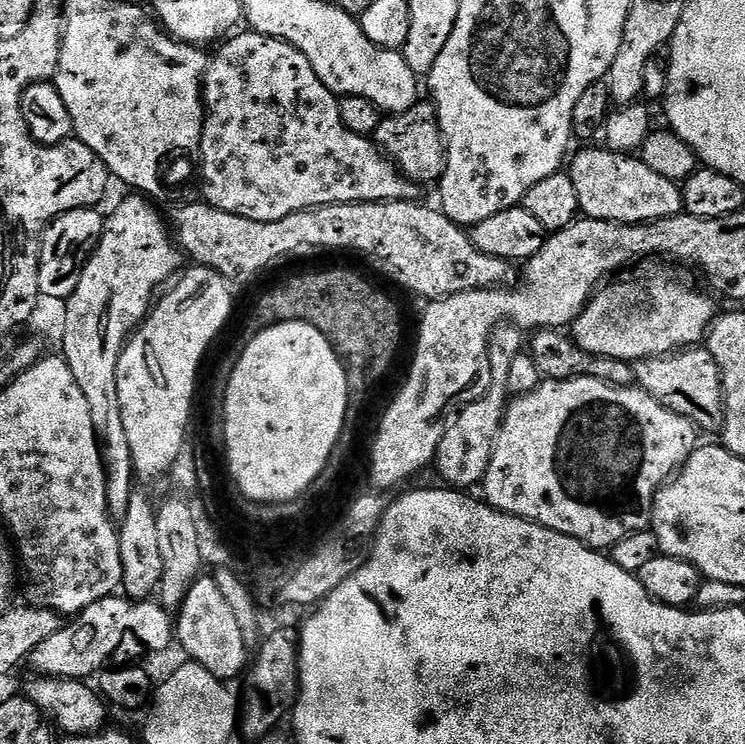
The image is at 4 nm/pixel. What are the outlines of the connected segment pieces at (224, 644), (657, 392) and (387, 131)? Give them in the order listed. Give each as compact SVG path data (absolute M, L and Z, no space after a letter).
M208 574L201 575L195 580L192 588L186 594L184 604L179 608L178 615L174 620L174 636L182 647L185 648L192 662L201 664L218 678L225 682L233 682L244 672L244 667L249 667L250 645L226 602L225 595L216 585L215 579Z
M707 347L685 348L670 356L651 356L635 365L636 384L649 392L662 406L684 416L701 433L719 433L724 427L724 380L718 362Z
M417 102L410 110L385 115L375 130L374 139L380 151L413 181L436 182L444 173L446 145L444 135L440 132L440 119L437 116L436 106L431 102L425 104Z

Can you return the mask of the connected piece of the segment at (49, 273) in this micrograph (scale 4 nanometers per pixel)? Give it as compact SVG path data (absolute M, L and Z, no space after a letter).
M75 208L56 217L45 228L43 236L40 237L40 261L38 262L38 290L45 301L60 300L59 302L66 302L70 298L70 294L74 294L74 290L78 290L82 270L96 252L104 233L105 217L99 216L98 213L96 208Z

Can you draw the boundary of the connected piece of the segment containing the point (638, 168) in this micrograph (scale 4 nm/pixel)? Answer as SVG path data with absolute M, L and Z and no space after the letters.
M596 146L581 147L584 149L570 160L570 175L585 217L608 223L646 224L684 212L684 194L677 181L654 174L635 155L612 151L607 146L592 147Z

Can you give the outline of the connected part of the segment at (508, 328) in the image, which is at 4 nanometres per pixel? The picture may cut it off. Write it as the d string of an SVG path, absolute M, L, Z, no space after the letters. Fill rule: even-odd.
M503 323L495 328L488 339L488 357L492 367L492 385L488 393L473 404L467 404L461 412L445 427L444 437L436 451L434 468L440 471L445 485L456 490L471 489L471 484L479 485L483 481L486 470L490 466L492 451L504 421L504 413L510 403L510 393L507 387L507 376L514 358L518 358L526 348L526 336L515 324ZM453 423L453 424L452 424Z

